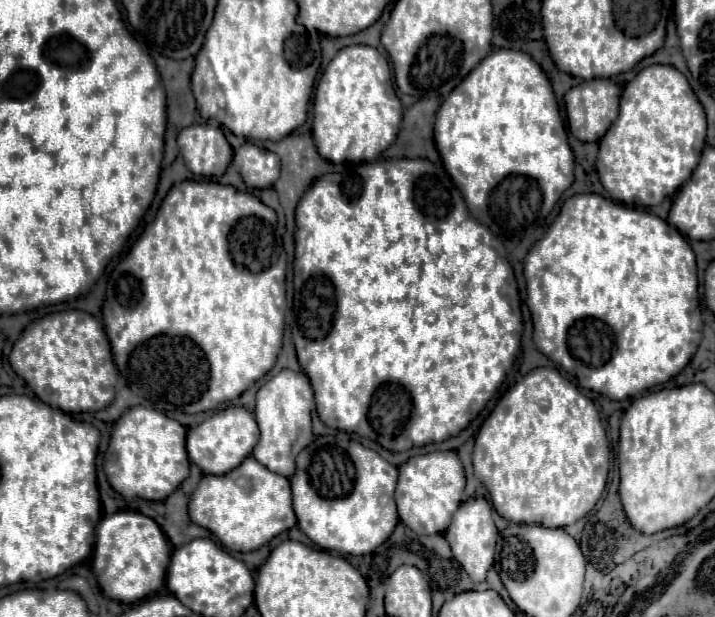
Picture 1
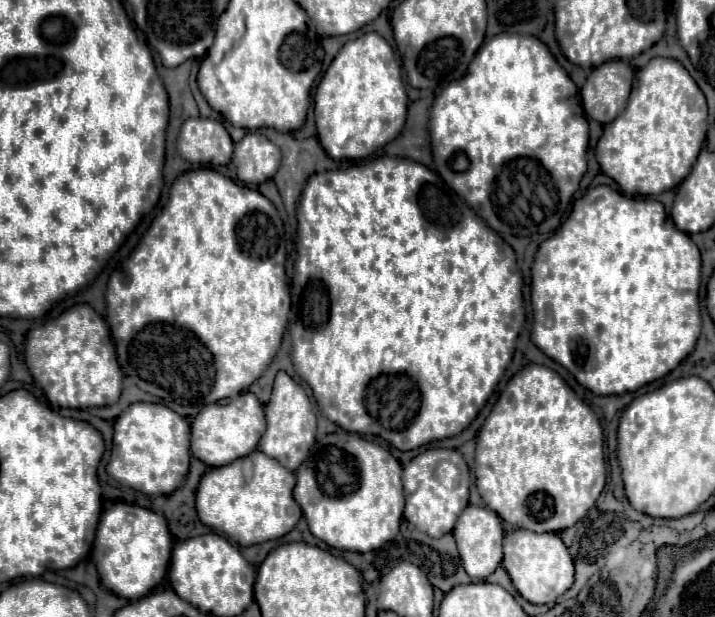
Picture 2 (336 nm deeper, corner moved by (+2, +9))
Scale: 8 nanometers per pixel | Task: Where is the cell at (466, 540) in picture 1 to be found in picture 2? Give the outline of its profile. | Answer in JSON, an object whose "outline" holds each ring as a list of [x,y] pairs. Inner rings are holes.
{"outline":[[[469,504],[461,512],[461,516],[457,518],[455,528],[453,528],[453,536],[455,536],[455,542],[457,542],[457,550],[459,550],[463,568],[471,578],[485,580],[501,564],[501,560],[503,560],[503,550],[501,550],[503,528],[501,528],[501,518],[493,510]]]}

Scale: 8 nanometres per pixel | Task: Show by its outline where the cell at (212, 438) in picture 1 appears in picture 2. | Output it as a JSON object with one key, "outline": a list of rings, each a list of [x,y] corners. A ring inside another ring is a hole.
{"outline":[[[243,392],[227,404],[209,404],[195,416],[191,424],[191,452],[195,458],[199,458],[209,466],[225,466],[253,452],[263,432],[265,432],[263,404],[255,398],[255,394]]]}

